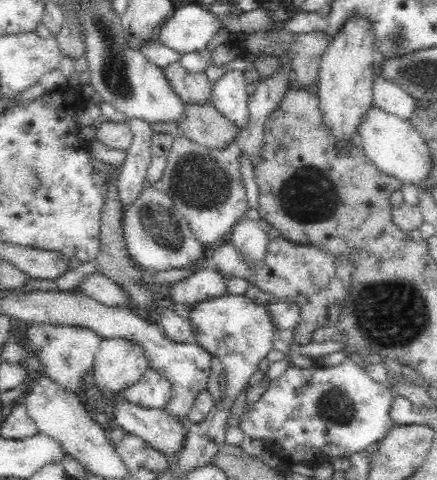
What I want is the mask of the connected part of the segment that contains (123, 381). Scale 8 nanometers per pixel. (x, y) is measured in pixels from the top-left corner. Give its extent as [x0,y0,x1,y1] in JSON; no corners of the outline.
[92,338,148,393]

